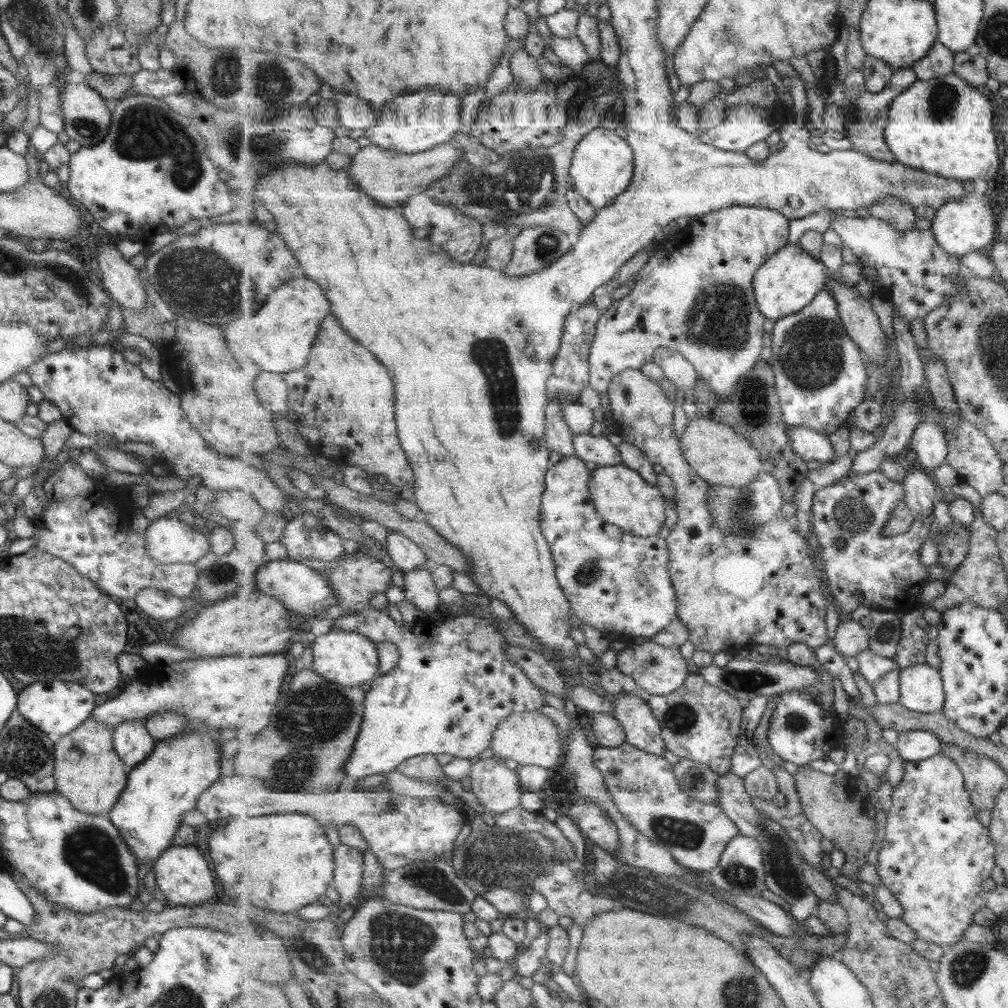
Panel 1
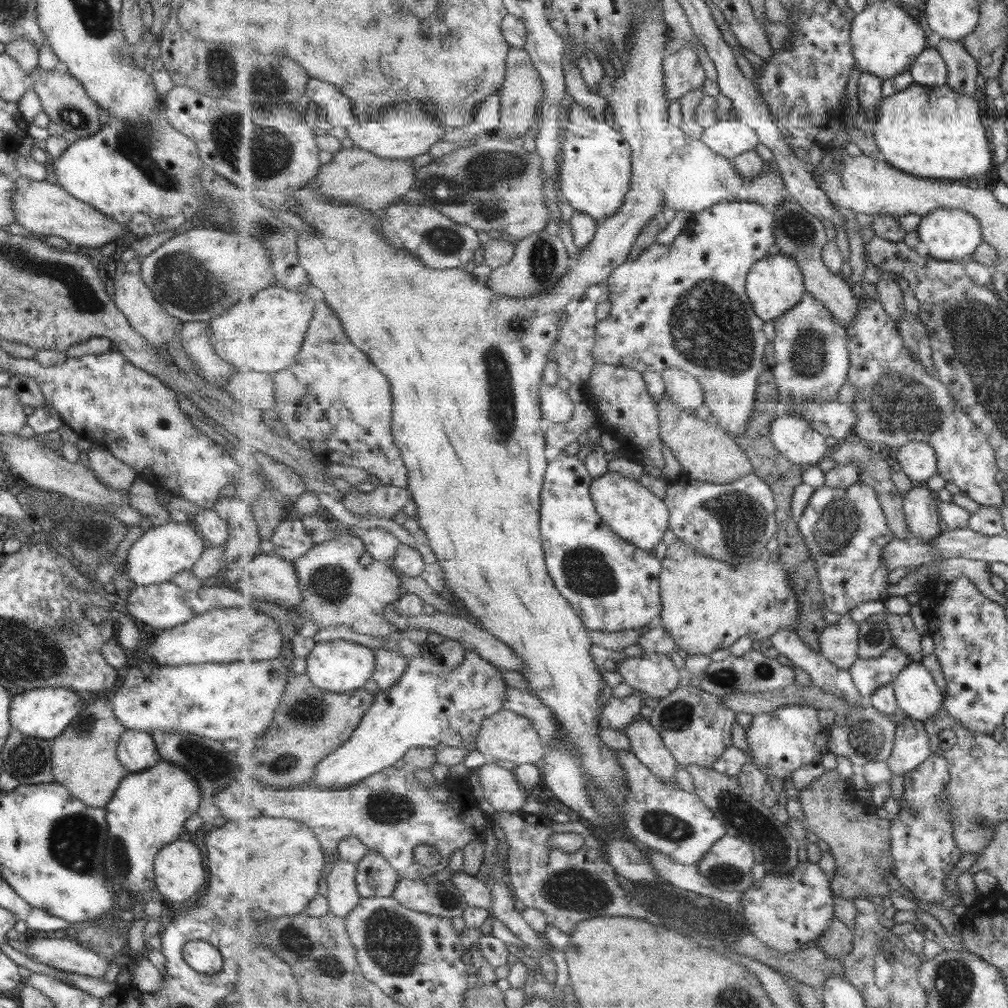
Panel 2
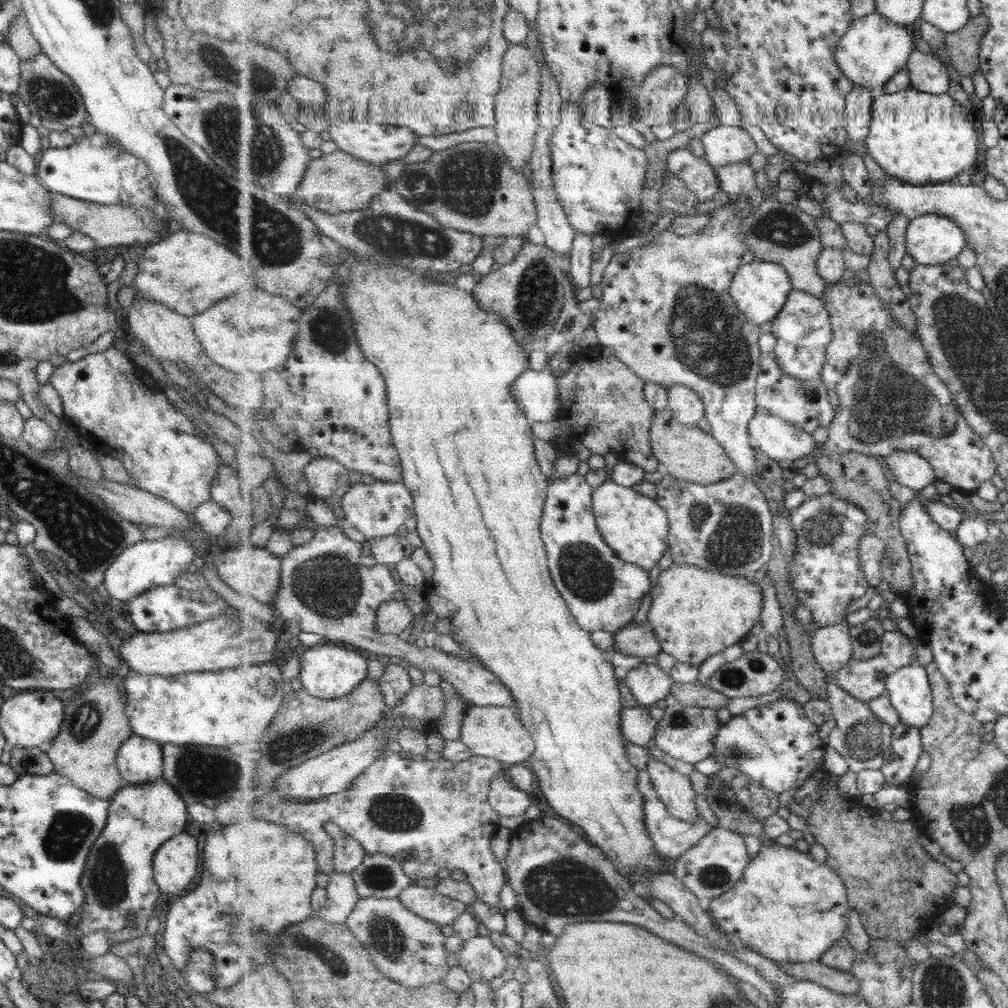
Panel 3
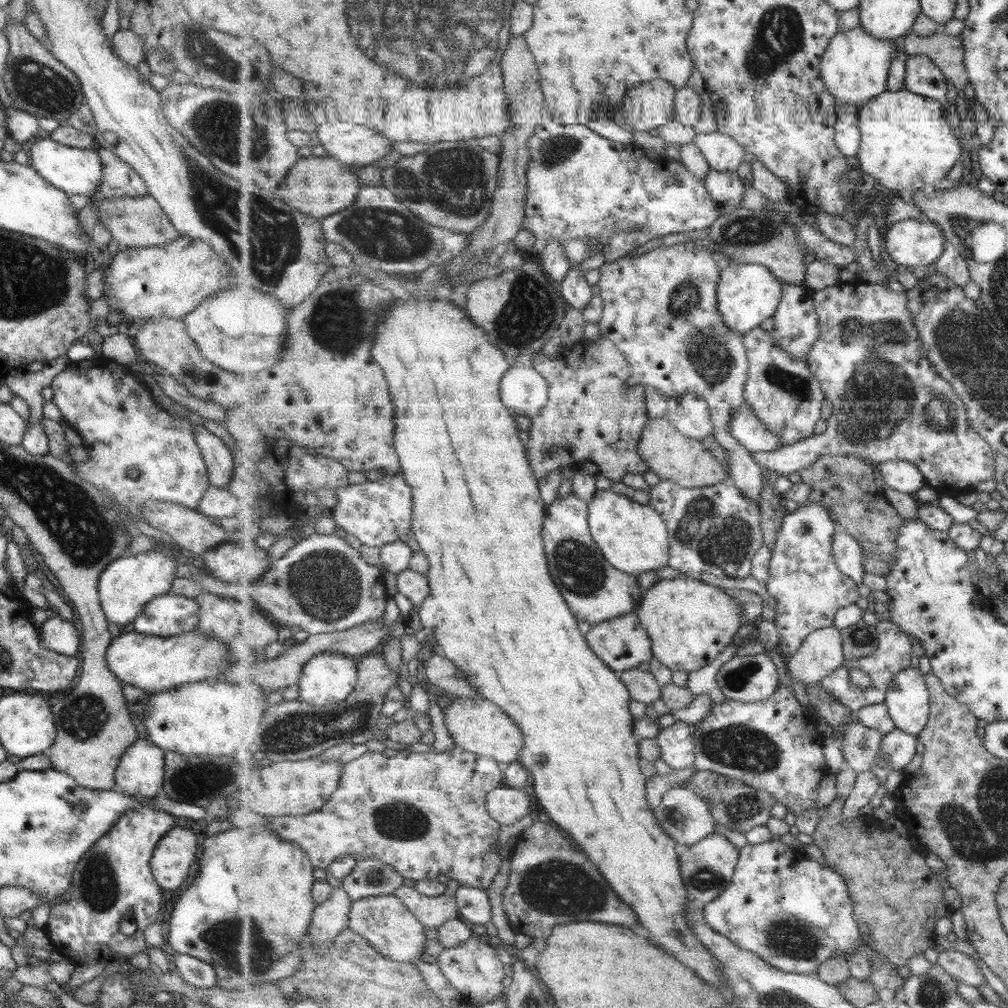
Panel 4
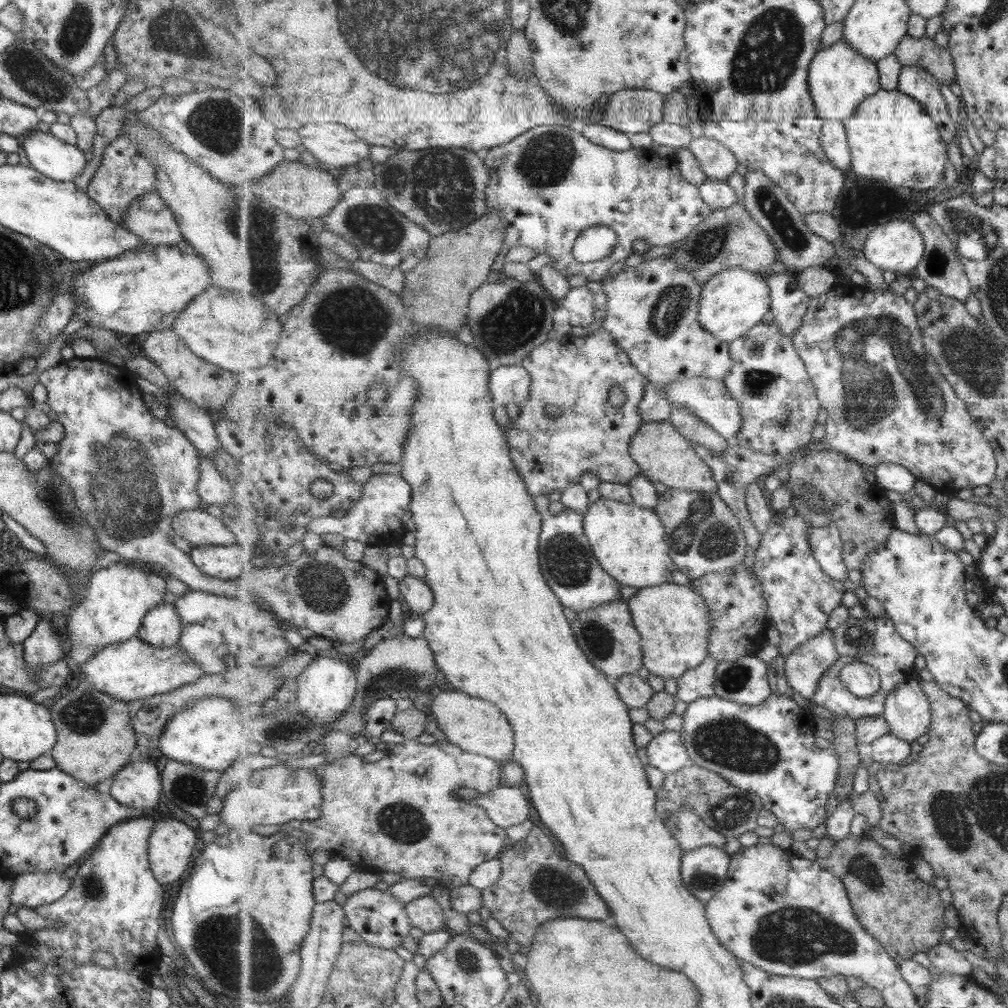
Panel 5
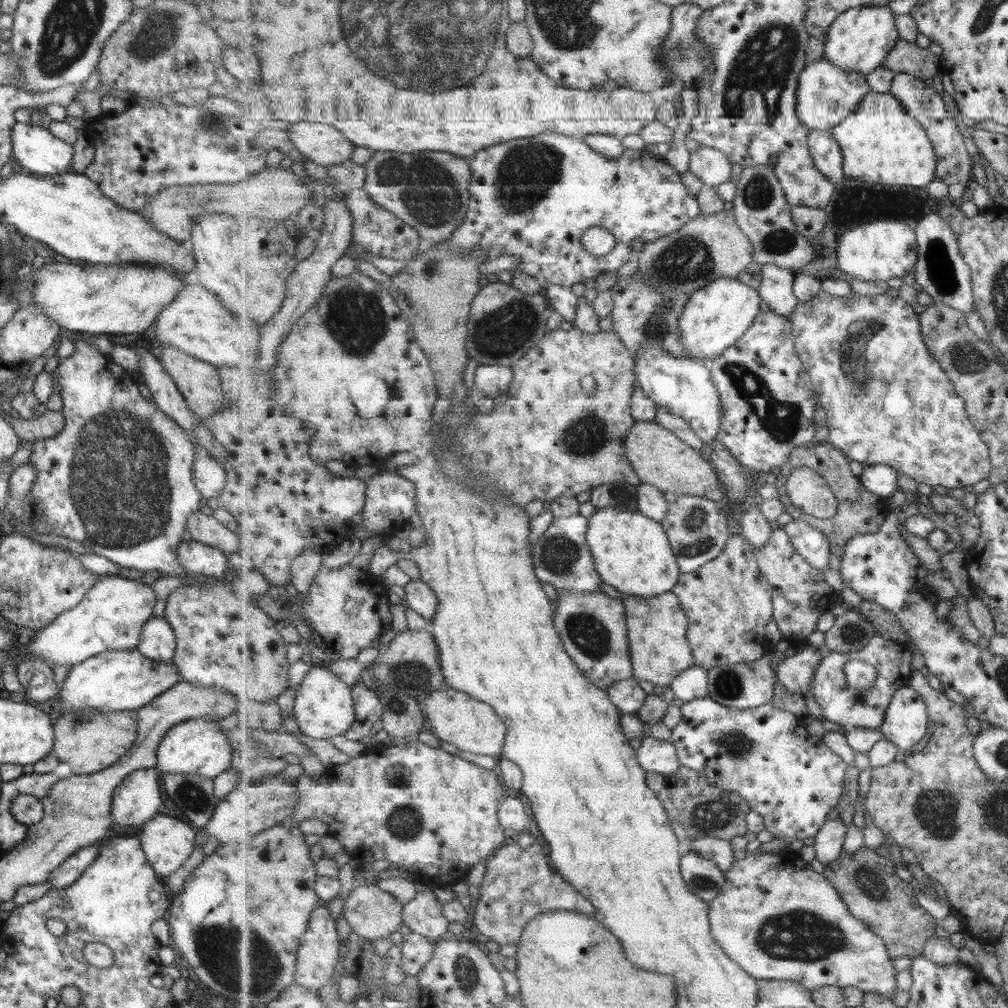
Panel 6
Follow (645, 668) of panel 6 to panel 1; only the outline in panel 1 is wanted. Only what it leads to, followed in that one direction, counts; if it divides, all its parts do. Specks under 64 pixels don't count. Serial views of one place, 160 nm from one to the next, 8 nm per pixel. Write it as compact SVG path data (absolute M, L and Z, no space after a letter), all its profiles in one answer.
M630 369L615 375L608 387L610 410L613 414L614 431L622 440L638 447L652 464L661 465L676 484L678 521L665 538L670 548L670 575L678 594L678 618L689 628L690 642L695 650L735 652L755 644L789 648L799 641L812 649L827 644L825 622L825 598L817 577L817 567L809 557L805 537L799 534L797 521L779 513L777 518L744 528L742 532L730 532L714 524L710 512L708 488L711 484L685 460L680 437L673 430L675 399L666 395L661 383L645 376L641 369Z

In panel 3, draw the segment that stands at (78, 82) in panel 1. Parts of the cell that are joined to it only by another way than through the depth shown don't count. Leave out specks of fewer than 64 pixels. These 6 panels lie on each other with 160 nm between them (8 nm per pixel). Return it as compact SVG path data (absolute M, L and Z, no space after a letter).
M43 53L34 54L30 59L21 59L18 67L20 77L15 93L30 114L37 115L42 123L54 120L66 127L79 126L87 118L81 95L71 79L53 66Z

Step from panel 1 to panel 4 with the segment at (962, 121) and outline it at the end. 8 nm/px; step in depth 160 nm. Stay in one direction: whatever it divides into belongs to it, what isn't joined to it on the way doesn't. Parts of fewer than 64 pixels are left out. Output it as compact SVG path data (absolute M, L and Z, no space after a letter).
M906 88L898 91L887 89L861 104L859 118L862 132L857 156L859 172L870 175L891 191L932 190L961 160L963 150L957 127L938 100Z

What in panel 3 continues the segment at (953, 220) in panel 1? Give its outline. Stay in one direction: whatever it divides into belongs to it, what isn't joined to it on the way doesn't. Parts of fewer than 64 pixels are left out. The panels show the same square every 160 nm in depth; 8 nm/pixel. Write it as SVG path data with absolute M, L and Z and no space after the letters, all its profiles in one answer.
M926 215L910 222L906 249L916 264L946 264L954 262L967 249L967 237L955 221Z

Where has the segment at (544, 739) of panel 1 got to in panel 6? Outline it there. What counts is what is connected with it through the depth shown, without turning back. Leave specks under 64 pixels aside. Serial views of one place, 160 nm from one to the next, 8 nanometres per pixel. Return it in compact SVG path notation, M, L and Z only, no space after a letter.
M453 688L433 692L423 704L423 711L431 724L434 734L457 749L475 755L502 758L506 744L507 727L503 718L489 704Z

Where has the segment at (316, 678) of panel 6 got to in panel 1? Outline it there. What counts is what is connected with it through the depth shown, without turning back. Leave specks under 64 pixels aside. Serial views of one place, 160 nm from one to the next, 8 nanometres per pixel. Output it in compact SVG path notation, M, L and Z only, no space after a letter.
M342 628L331 629L328 633L315 638L312 650L313 668L321 677L327 678L327 681L347 687L360 687L365 682L372 682L381 674L378 668L380 663L378 645L364 634L349 632Z

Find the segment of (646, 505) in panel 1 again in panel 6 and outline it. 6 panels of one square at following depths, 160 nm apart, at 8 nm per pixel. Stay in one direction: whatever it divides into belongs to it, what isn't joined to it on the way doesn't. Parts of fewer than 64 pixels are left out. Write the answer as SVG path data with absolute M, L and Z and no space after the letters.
M596 508L588 517L587 540L602 581L623 596L659 596L672 591L682 572L664 526L639 510Z

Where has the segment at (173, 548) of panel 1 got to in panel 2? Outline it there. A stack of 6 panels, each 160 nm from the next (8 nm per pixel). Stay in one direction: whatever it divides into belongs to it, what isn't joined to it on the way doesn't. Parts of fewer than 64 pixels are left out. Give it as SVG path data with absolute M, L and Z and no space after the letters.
M169 520L163 525L148 529L134 540L127 551L124 576L135 587L169 583L178 572L190 571L206 546L205 540L185 522Z

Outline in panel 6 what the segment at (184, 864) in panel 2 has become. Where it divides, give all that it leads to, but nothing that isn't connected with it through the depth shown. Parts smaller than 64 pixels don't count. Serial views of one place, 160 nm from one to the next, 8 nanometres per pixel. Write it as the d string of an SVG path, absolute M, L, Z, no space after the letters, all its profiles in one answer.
M156 815L141 826L138 839L154 873L167 878L187 860L196 836L193 828L178 819Z

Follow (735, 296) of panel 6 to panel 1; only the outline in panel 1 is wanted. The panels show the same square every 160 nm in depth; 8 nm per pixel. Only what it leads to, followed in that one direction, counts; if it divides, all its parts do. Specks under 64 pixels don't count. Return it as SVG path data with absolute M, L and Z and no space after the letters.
M801 244L789 245L781 248L779 252L776 252L774 256L771 256L767 260L766 264L763 264L762 268L759 268L754 278L754 293L756 300L758 301L759 310L769 319L777 321L785 316L794 315L796 312L802 311L805 307L808 307L815 297L826 288L826 284L830 280L835 280L837 274L831 273L821 258L812 256L807 250L801 247Z

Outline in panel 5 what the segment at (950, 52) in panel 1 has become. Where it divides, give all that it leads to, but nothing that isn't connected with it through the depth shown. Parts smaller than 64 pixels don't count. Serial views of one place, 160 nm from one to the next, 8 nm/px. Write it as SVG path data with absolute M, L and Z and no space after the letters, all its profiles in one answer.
M916 64L903 67L898 89L924 106L926 113L939 125L943 140L946 140L946 144L950 146L951 143L957 142L960 127L953 122L949 114L947 102L939 88L940 84L940 80L934 74L924 66Z

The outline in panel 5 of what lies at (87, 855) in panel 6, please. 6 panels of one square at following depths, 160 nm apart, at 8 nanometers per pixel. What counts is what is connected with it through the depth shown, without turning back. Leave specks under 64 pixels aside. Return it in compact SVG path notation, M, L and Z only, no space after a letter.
M72 870L18 874L10 890L10 904L32 909L55 902L70 887Z

